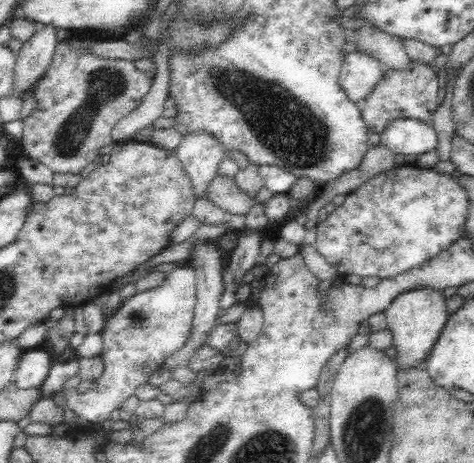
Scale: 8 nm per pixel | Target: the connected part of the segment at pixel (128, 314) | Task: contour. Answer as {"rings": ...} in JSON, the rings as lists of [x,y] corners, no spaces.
{"rings":[[[182,263],[167,274],[161,286],[123,299],[121,306],[108,314],[101,331],[102,374],[95,380],[94,389],[84,395],[76,395],[76,390],[70,394],[68,407],[76,416],[101,423],[124,400],[135,396],[140,386],[149,384],[150,374],[186,342],[192,330],[196,298],[196,272],[188,263]]]}

